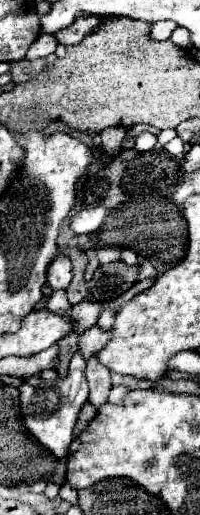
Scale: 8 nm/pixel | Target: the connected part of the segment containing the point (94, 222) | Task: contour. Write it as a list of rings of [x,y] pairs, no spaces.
[[[105,206],[81,210],[81,212],[71,216],[71,230],[75,234],[93,234],[93,232],[99,230],[99,226],[103,224],[105,216],[107,216],[107,208]]]

